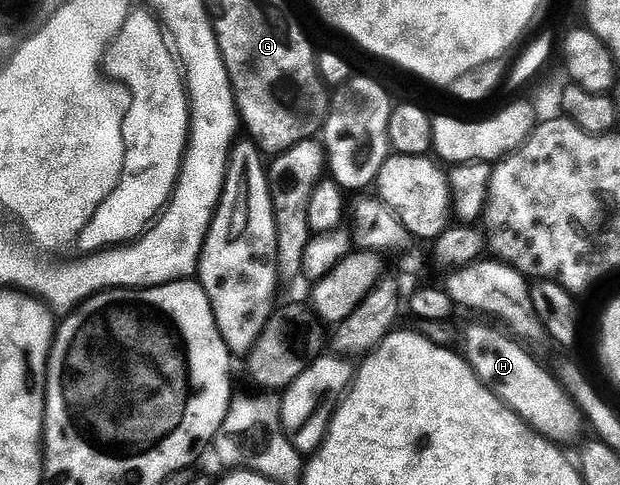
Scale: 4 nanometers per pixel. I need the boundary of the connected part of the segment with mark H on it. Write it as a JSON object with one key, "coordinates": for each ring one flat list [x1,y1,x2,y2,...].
{"coordinates":[[471,324,461,332,462,355,479,375,480,382,502,404,509,406,509,410,517,413,540,436,568,446,582,434,583,424,585,428,583,409,556,375,554,377,545,365,538,364,518,339,509,336,487,324]]}

